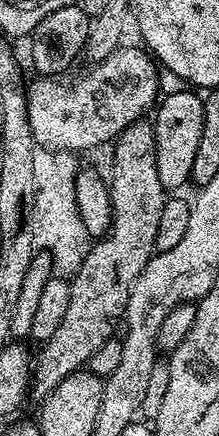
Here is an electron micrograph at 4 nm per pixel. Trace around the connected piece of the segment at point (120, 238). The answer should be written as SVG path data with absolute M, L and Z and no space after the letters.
M141 118L134 121L128 128L120 133L114 140L114 148L112 151L112 179L110 175L110 186L108 188L108 196L112 198L112 224L108 230L108 234L102 239L97 239L87 248L87 254L84 256L74 275L70 279L70 305L66 309L66 314L62 320L62 325L58 325L58 330L54 332L54 337L50 337L39 348L40 356L35 356L34 370L32 372L32 382L30 391L33 396L43 397L52 392L58 385L62 385L62 381L66 381L66 377L70 377L75 371L81 370L90 361L90 357L94 357L94 353L102 346L102 341L113 338L117 334L116 323L118 324L124 318L124 310L128 304L128 294L134 285L134 281L142 273L142 269L146 269L146 265L151 261L152 256L157 254L156 238L158 237L158 220L162 218L162 209L166 202L166 189L162 185L162 181L158 181L158 161L156 160L156 146L154 145L155 129L153 124L147 118Z

